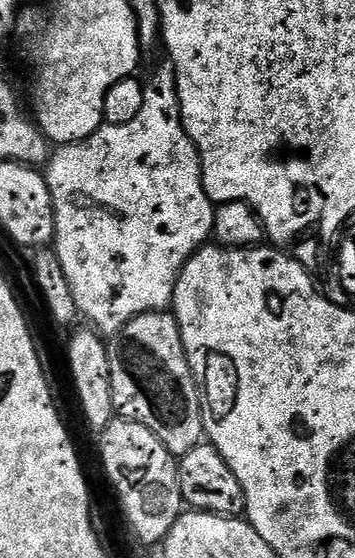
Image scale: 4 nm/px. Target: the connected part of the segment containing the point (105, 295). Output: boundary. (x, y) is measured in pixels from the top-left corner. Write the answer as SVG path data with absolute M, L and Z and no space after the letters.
M173 70L158 71L150 80L144 83L144 105L140 105L140 113L132 117L124 125L106 123L98 128L98 132L89 135L81 143L67 143L59 146L51 154L44 167L46 184L52 193L54 206L54 242L52 250L60 257L60 265L64 265L64 277L68 277L68 285L72 289L72 297L76 301L79 312L91 319L93 326L103 336L114 337L122 330L122 326L132 321L136 316L149 311L164 311L173 304L176 281L184 269L184 265L201 247L211 242L214 234L214 208L215 204L208 197L202 184L202 158L193 141L182 124L182 110L178 96L178 80L174 78Z

